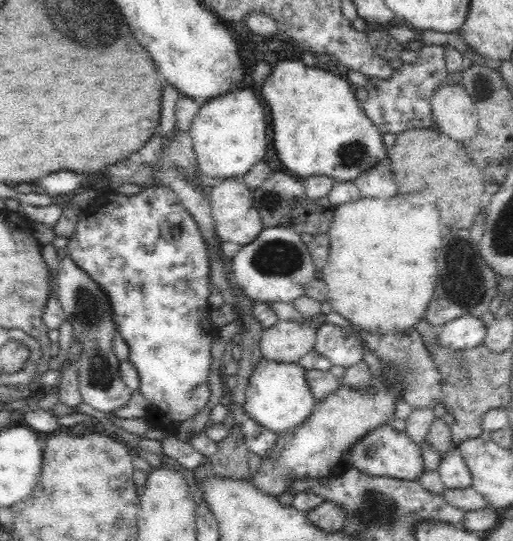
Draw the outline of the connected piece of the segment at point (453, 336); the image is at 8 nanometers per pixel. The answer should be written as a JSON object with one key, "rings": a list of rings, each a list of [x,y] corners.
{"rings":[[[463,316],[439,328],[437,343],[451,351],[472,349],[482,345],[487,333],[486,328],[484,318]]]}

